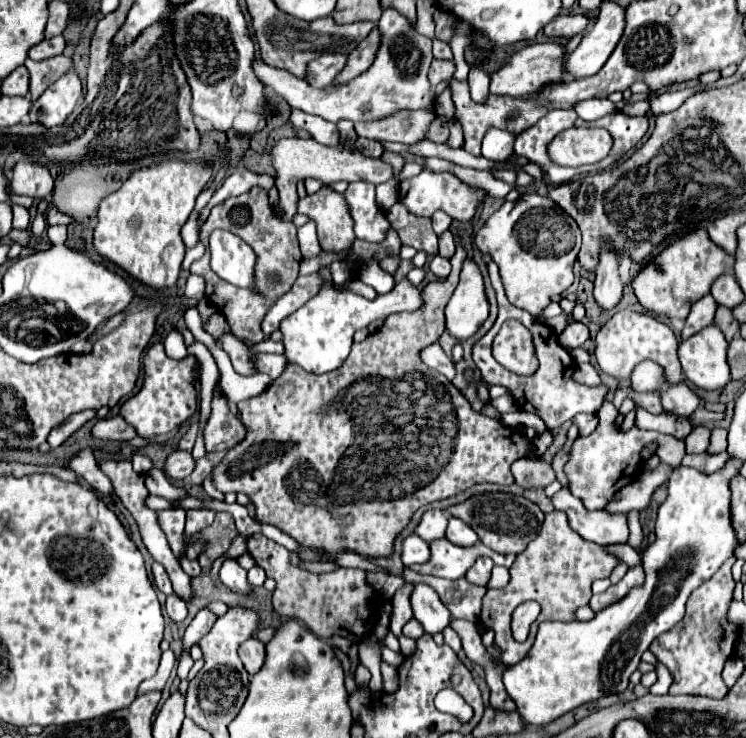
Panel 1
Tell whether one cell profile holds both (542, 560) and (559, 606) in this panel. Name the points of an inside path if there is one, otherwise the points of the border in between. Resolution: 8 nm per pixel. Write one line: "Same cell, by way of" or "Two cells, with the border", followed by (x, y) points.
Same cell, by way of (545, 585)

